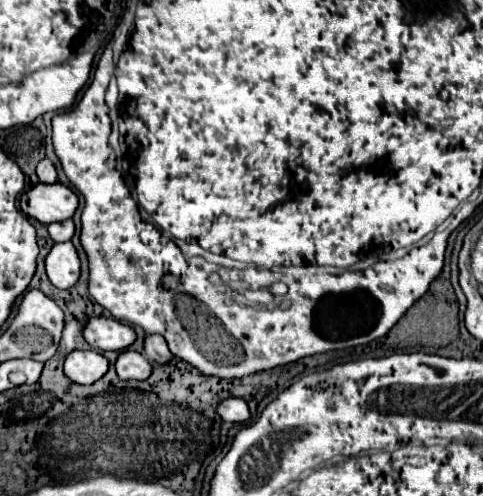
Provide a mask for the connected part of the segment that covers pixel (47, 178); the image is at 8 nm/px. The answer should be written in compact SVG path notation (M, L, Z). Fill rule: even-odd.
M42 159L36 167L36 173L38 173L38 179L42 183L54 183L56 181L56 167L52 165L50 159Z

